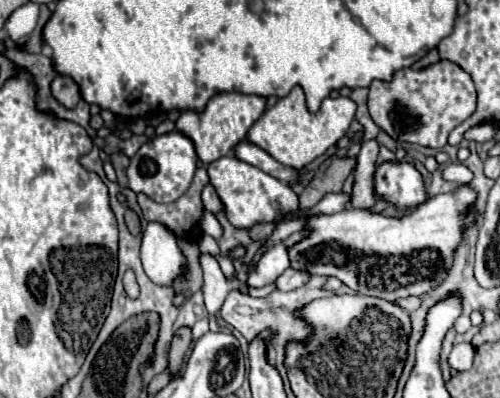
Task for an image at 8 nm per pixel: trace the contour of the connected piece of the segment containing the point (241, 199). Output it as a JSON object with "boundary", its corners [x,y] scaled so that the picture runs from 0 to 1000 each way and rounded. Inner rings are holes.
{"boundary":[[[450,389],[434,405],[426,405],[414,420],[414,430],[418,430],[422,465],[430,470],[438,500],[446,505],[450,540],[470,575],[502,575],[506,565],[518,565],[518,560],[570,555],[590,540],[594,540],[594,550],[610,545],[606,525],[594,525],[598,495],[578,465],[554,455],[550,445],[534,440],[530,430],[522,430],[522,425],[466,394],[466,389]]]}

